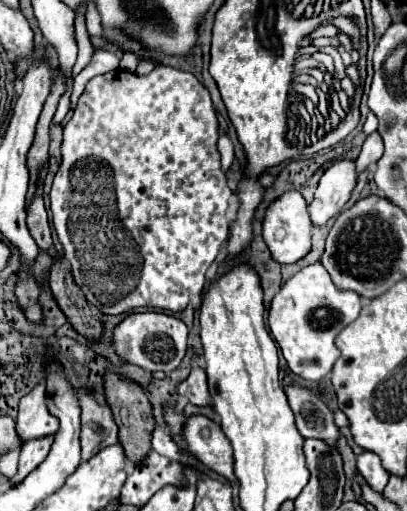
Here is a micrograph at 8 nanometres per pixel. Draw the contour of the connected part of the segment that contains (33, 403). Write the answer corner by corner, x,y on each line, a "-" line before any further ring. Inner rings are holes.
37,386
27,396
21,398
17,416
17,436
21,442
55,434
57,428
59,420
55,420
47,410
45,386

